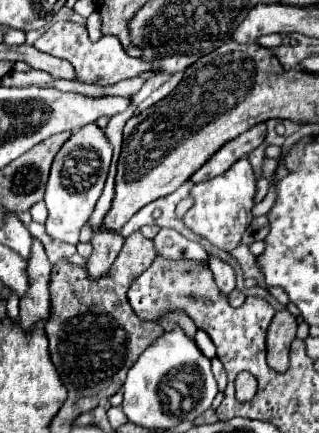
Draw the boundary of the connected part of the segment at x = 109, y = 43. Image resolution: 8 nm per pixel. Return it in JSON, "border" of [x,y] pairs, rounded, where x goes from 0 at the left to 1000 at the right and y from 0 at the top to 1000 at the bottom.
{"border":[[[182,48],[182,53],[169,53],[119,95],[107,95],[107,109],[138,118],[138,122],[150,122],[150,127],[207,136],[232,155],[245,187],[295,192],[295,196],[320,196],[320,201],[357,196],[357,192],[389,187],[389,182],[433,178],[439,169],[458,169],[458,164],[502,164],[502,155],[489,155],[470,141],[395,132],[376,95],[364,85],[320,85],[313,95],[288,99],[276,90],[270,62],[251,58],[251,53],[232,53],[232,48]]]}

